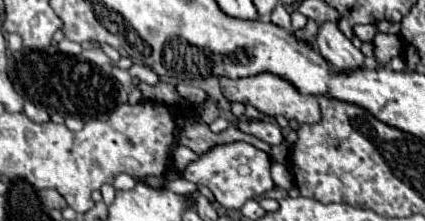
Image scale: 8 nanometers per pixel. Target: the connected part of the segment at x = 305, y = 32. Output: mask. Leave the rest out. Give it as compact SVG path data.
M308 20L308 24L306 24L304 28L300 28L300 30L292 32L292 34L294 34L294 38L296 38L296 40L300 40L300 42L314 44L314 40L316 40L316 34L318 34L318 28L320 28L320 24L316 24L316 22Z

